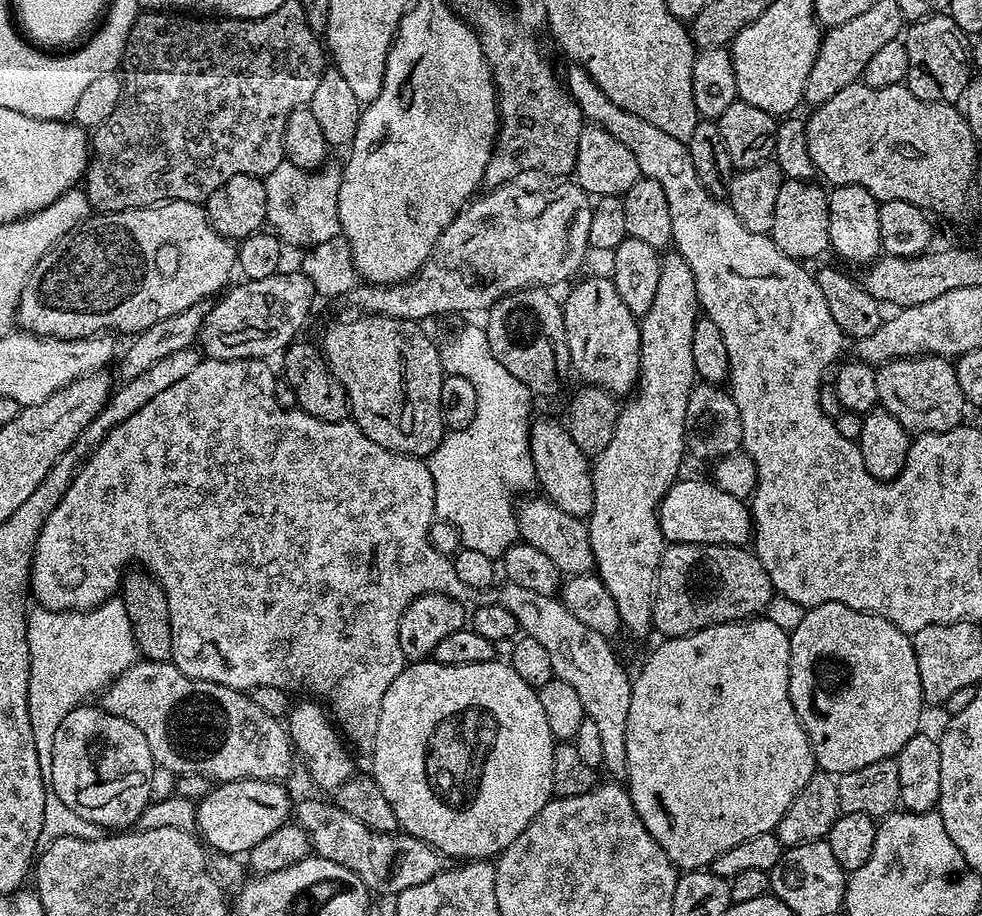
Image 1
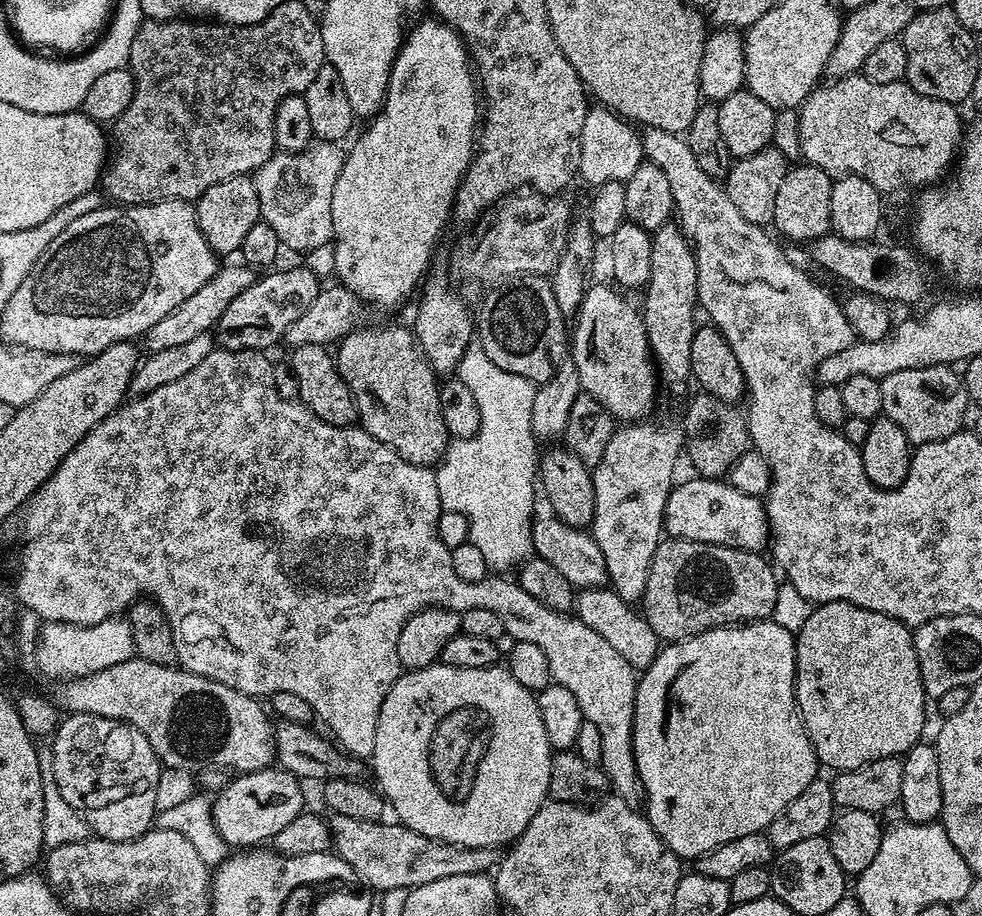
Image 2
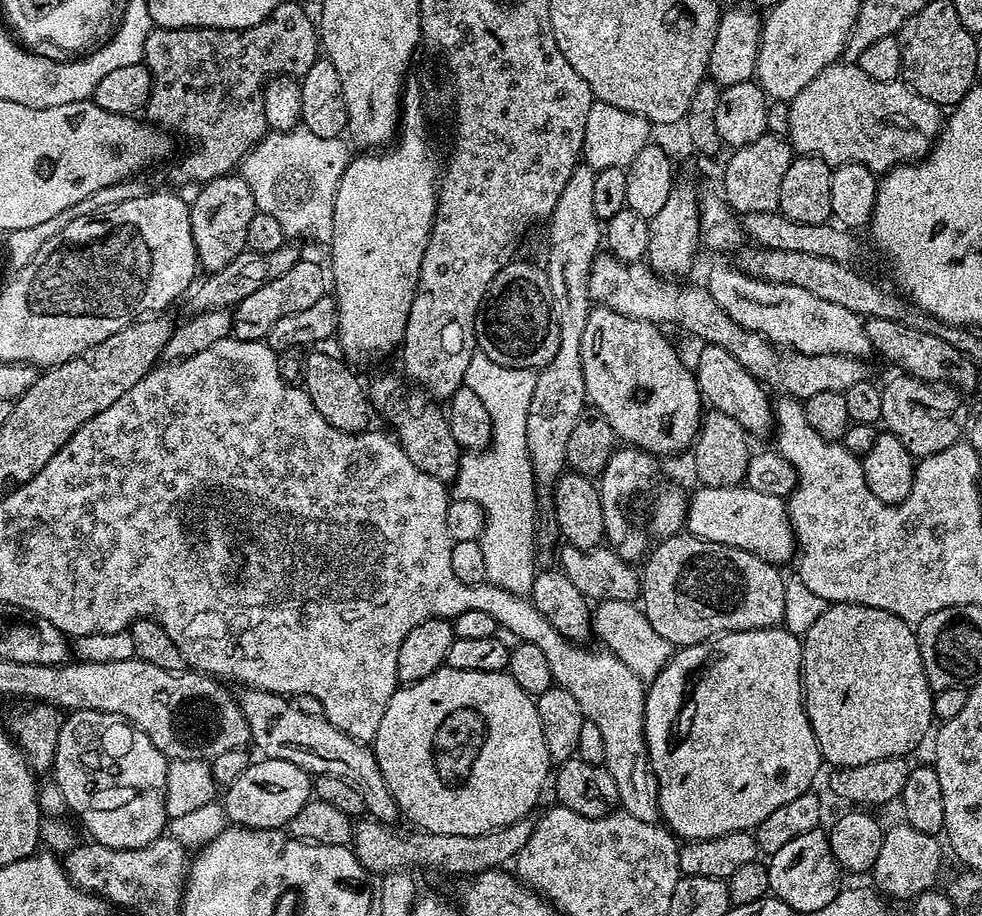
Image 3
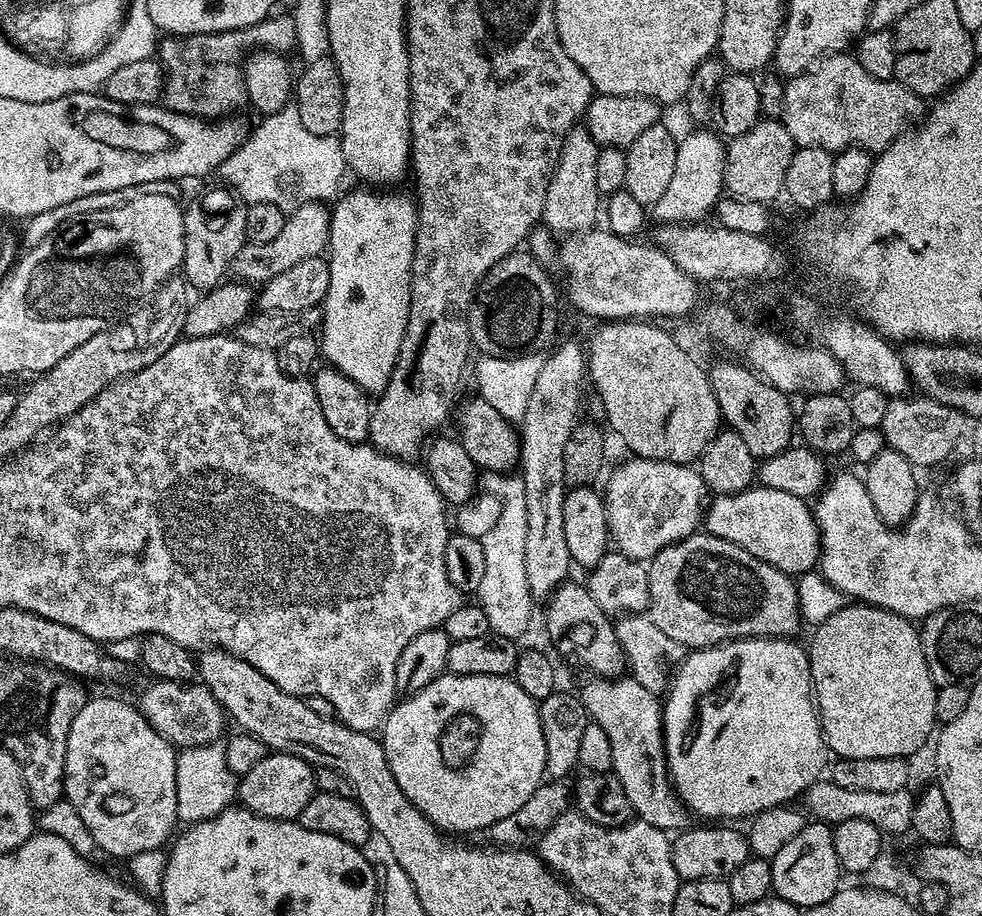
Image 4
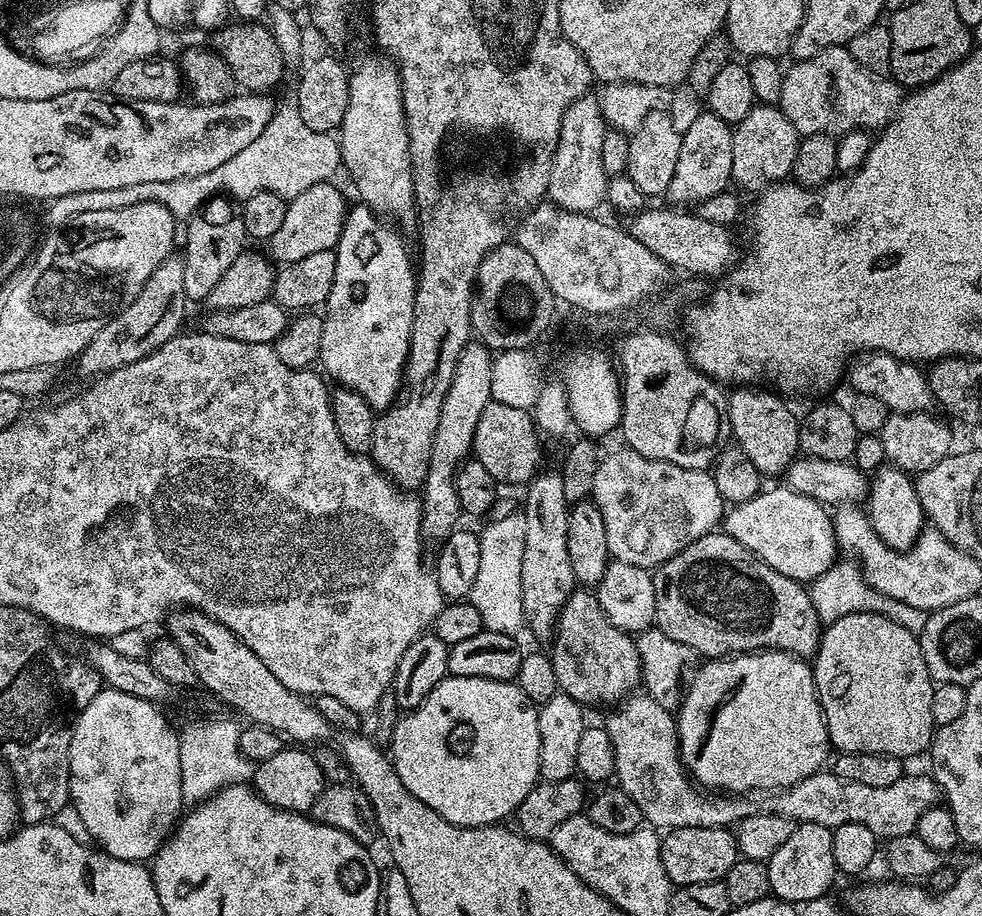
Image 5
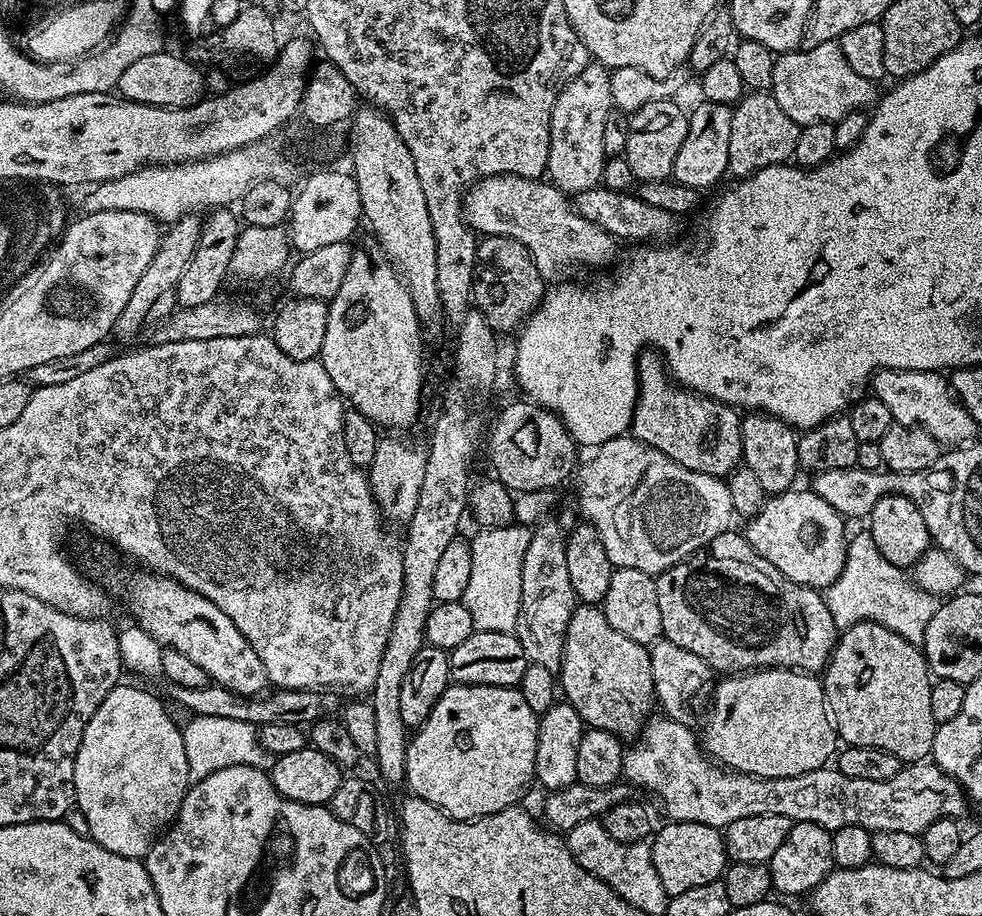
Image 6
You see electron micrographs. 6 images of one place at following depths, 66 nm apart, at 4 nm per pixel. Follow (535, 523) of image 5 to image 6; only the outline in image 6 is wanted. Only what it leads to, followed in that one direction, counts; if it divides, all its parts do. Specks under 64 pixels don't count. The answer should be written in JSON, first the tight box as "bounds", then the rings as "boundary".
{"bounds":[514,518,578,674],"boundary":[[[545,518],[532,528],[530,546],[526,546],[526,558],[522,562],[522,602],[518,606],[518,622],[514,633],[522,642],[522,650],[526,650],[529,661],[538,666],[546,666],[546,670],[554,674],[560,670],[566,642],[566,626],[578,607],[574,586],[570,586],[570,570],[566,567],[565,539],[565,529],[560,529],[552,518]]]}

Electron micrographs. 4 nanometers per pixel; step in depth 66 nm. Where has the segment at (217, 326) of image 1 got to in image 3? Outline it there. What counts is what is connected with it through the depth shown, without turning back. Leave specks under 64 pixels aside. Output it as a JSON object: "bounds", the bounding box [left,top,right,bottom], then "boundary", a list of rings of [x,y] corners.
{"bounds":[231,258,326,340],"boundary":[[[300,258],[286,274],[266,282],[260,290],[237,304],[232,315],[231,335],[237,340],[264,340],[268,332],[278,322],[278,318],[298,314],[298,310],[307,310],[326,294],[326,272],[312,260]]]}

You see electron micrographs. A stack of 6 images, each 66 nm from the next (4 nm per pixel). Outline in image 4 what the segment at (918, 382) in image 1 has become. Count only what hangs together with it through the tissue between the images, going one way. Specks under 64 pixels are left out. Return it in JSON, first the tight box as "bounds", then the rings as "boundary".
{"bounds":[880,396,966,469],"boundary":[[[903,396],[889,399],[885,417],[882,418],[880,431],[884,434],[885,445],[898,450],[898,454],[902,454],[902,458],[906,458],[917,469],[932,468],[935,464],[942,463],[959,446],[960,439],[963,436],[965,439],[966,428],[963,428],[963,424],[966,423],[966,420],[963,413],[960,413],[956,408],[952,408],[948,404],[934,402],[925,396],[910,397]]]}

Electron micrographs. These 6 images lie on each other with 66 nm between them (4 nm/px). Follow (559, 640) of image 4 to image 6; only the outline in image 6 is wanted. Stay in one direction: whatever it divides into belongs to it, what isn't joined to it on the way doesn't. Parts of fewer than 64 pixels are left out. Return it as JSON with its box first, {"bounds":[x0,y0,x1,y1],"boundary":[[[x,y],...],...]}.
{"bounds":[558,604,657,738],"boundary":[[[594,604],[576,607],[566,626],[558,688],[588,728],[613,732],[621,738],[639,737],[657,707],[649,649],[614,630],[614,626],[606,622],[603,607]]]}

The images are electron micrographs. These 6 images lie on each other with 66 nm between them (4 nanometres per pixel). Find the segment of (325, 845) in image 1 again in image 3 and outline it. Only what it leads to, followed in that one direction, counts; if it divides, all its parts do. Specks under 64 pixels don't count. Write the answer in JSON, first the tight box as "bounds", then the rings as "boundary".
{"bounds":[354,818,533,878],"boundary":[[[364,818],[354,828],[354,851],[356,857],[369,874],[403,872],[412,868],[429,868],[432,872],[449,872],[452,876],[471,878],[482,872],[499,869],[511,861],[530,842],[533,821],[519,820],[505,828],[490,830],[486,834],[434,834],[423,830],[412,830],[409,836],[399,836],[395,827],[378,820]]]}

